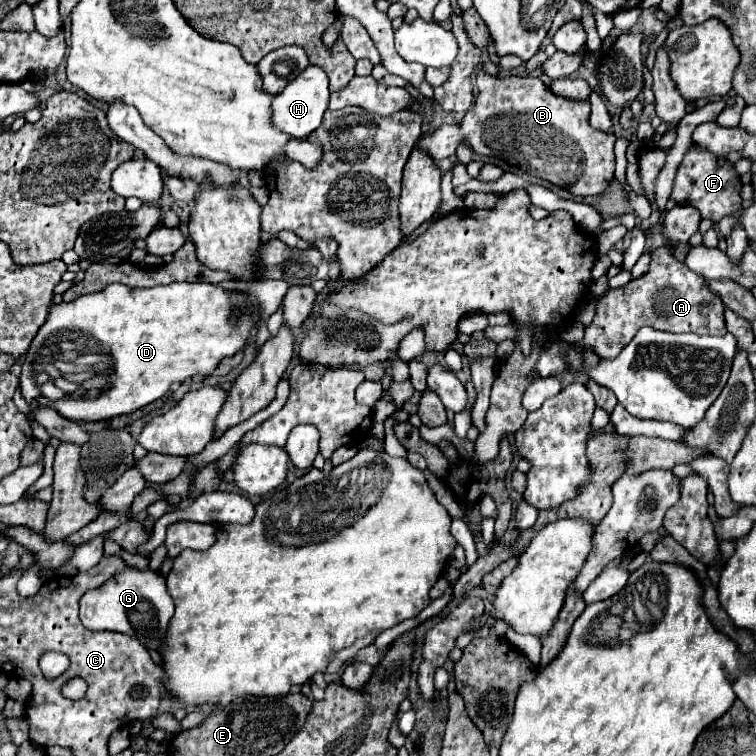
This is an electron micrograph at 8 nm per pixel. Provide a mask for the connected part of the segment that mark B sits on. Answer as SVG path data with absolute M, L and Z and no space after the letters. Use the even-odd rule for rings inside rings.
M480 71L476 75L476 87L478 87L476 101L468 109L468 113L464 115L462 121L458 121L456 125L442 125L430 137L420 139L420 147L424 151L428 151L434 161L452 157L456 153L456 147L460 143L468 141L472 145L474 153L486 155L486 157L496 157L496 159L502 157L504 161L520 167L522 171L542 177L558 187L564 187L564 183L566 183L568 189L572 191L572 195L586 197L586 195L604 193L608 189L608 185L614 179L614 167L616 167L616 161L614 161L616 137L614 137L614 133L598 131L588 123L588 119L590 119L590 101L588 99L572 101L566 97L558 97L550 91L550 87L546 87L534 75L528 75L528 77L510 75L504 79L496 79L496 77L490 77L484 71ZM564 175L568 175L568 177L572 175L578 179L564 181Z

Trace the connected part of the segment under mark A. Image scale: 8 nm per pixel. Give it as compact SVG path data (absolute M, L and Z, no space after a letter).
M662 245L652 253L650 269L638 279L632 279L620 289L610 289L598 299L596 317L586 327L584 347L592 347L600 357L616 357L640 327L650 325L654 329L672 333L696 333L696 335L724 335L724 303L706 285L706 279L692 273L684 263L674 257L672 245Z

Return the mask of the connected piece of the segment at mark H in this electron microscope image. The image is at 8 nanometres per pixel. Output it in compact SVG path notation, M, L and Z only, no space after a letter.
M308 65L282 93L276 95L276 99L272 101L272 111L274 111L274 125L292 135L292 137L308 137L320 123L322 123L322 115L328 109L328 77L324 73L324 69L320 69L318 65Z

